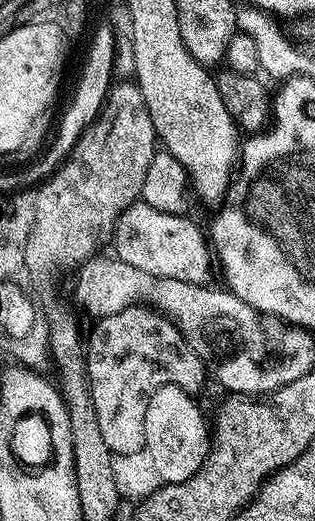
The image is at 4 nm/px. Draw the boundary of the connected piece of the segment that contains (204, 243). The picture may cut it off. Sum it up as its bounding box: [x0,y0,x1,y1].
[114,201,213,285]

